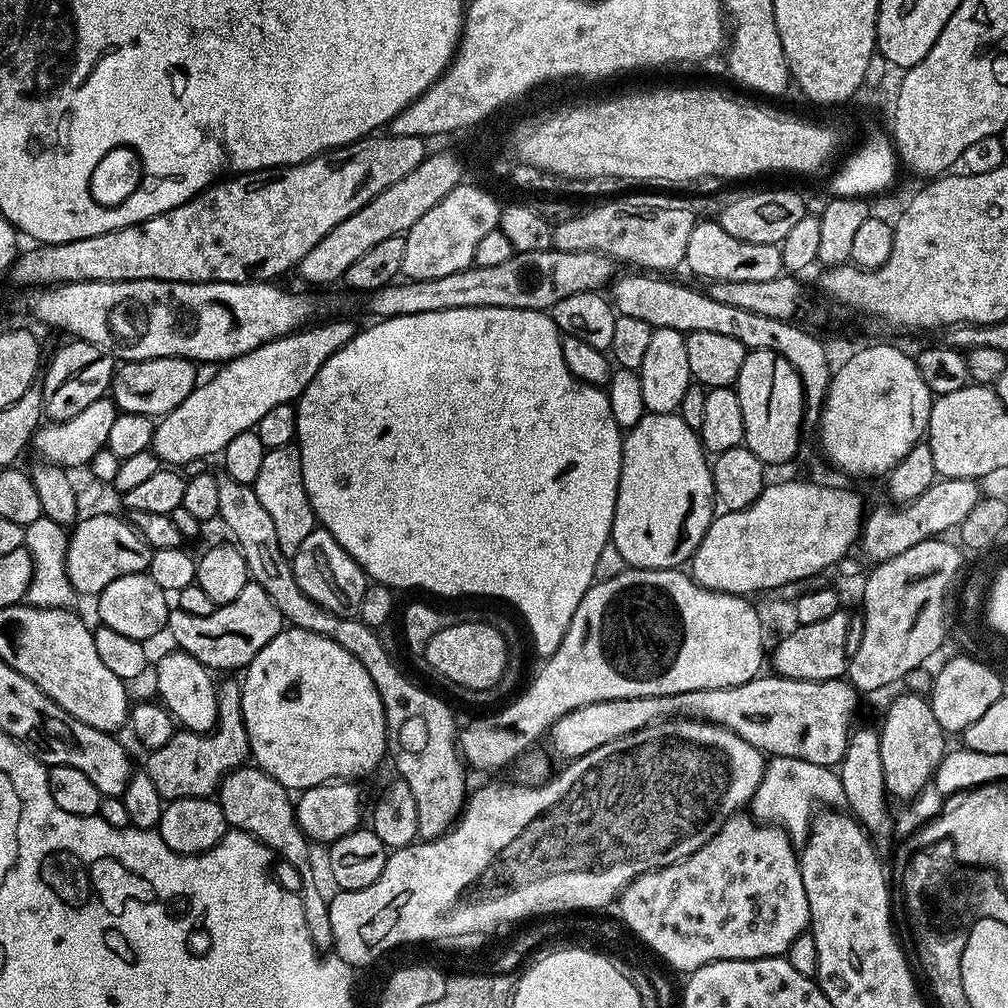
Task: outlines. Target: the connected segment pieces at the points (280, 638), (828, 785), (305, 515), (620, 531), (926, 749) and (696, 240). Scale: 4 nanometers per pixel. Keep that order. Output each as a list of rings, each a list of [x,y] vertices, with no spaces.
[[[285,627],[269,644],[262,646],[259,654],[246,666],[244,674],[245,676],[242,676],[242,714],[244,715],[251,759],[254,761],[255,767],[260,768],[270,778],[276,779],[285,788],[303,790],[329,782],[352,782],[357,779],[355,776],[370,775],[383,760],[386,760],[388,727],[384,717],[382,698],[378,694],[370,674],[366,674],[366,666],[362,666],[362,662],[358,662],[358,658],[354,658],[354,654],[342,650],[342,646],[338,646],[338,642],[301,628]]]
[[[772,756],[764,765],[764,777],[754,794],[750,812],[757,821],[775,822],[791,836],[793,845],[800,846],[812,831],[812,807],[816,804],[812,796],[820,796],[821,802],[829,809],[839,809],[844,804],[839,775],[827,764],[815,764],[789,756]]]
[[[295,443],[269,448],[262,458],[258,478],[251,484],[258,494],[258,502],[266,506],[266,514],[270,514],[270,519],[274,522],[282,554],[290,558],[298,554],[298,546],[302,546],[302,542],[318,527],[316,515],[310,506],[310,498],[306,494],[306,486],[302,482],[303,465],[299,447]]]
[[[648,412],[633,428],[627,429],[622,440],[622,447],[618,452],[620,466],[620,481],[618,482],[618,498],[614,510],[614,522],[612,523],[612,538],[610,543],[622,554],[625,565],[633,568],[680,568],[691,561],[693,554],[698,550],[706,530],[712,525],[714,511],[714,493],[712,491],[712,470],[706,449],[700,443],[697,429],[686,426],[684,419],[676,412]]]
[[[903,694],[885,710],[888,721],[879,725],[882,746],[882,774],[888,783],[889,793],[900,800],[911,801],[928,784],[933,783],[936,767],[946,755],[946,734],[934,718],[931,703],[920,694]]]
[[[701,219],[690,230],[690,242],[686,242],[684,264],[704,282],[767,282],[768,279],[784,272],[784,263],[778,244],[759,244],[758,242],[738,242],[722,230],[715,219]]]

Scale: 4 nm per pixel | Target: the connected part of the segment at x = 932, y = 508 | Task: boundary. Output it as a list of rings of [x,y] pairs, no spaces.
[[[937,479],[926,494],[914,498],[903,506],[892,508],[876,508],[867,513],[858,541],[861,548],[872,562],[879,562],[894,558],[909,550],[918,542],[943,537],[946,532],[959,529],[960,523],[974,510],[974,506],[982,499],[981,485],[975,480],[945,480]]]

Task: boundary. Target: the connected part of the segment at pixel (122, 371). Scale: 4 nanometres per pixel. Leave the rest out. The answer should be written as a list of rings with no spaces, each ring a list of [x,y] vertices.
[[[181,356],[170,358],[150,358],[149,360],[129,360],[119,365],[110,385],[110,398],[117,409],[130,414],[146,414],[162,418],[177,408],[196,389],[197,365]]]

